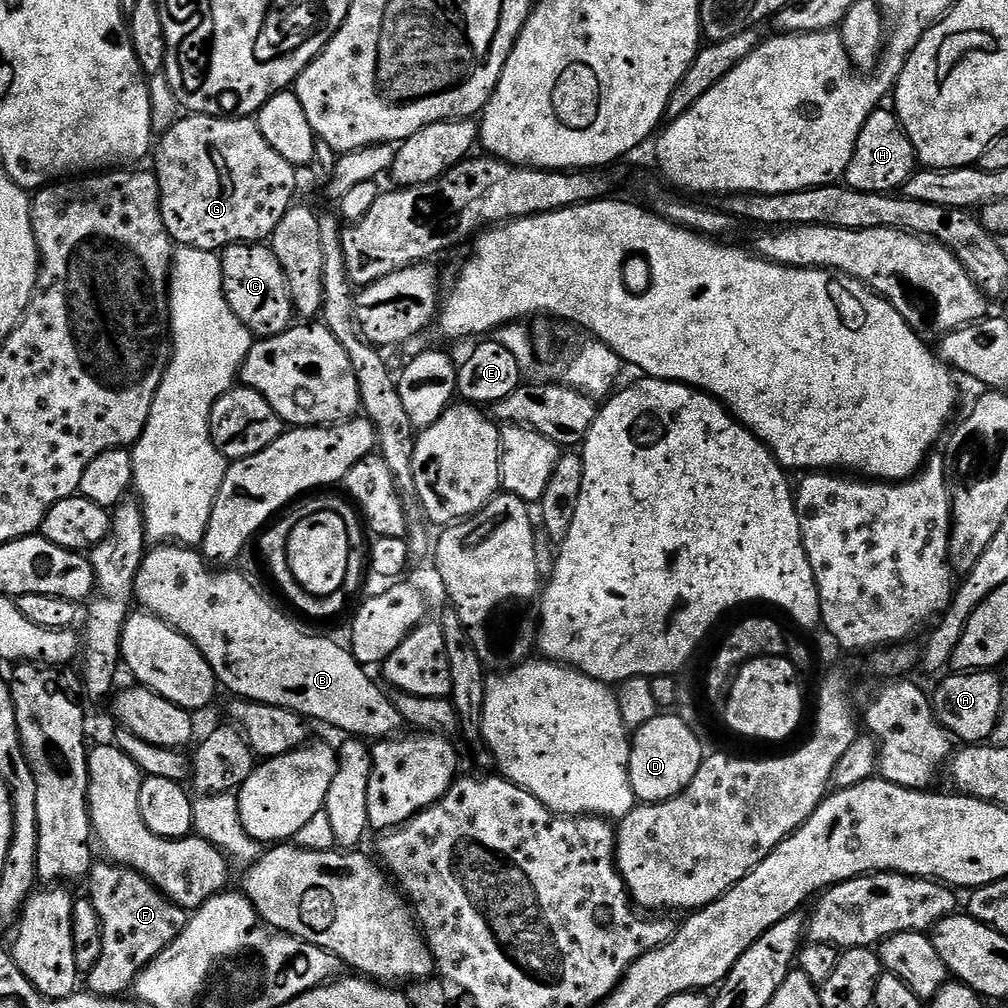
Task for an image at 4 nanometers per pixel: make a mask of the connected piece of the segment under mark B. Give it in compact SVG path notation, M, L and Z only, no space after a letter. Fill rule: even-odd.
M156 546L140 564L134 600L143 611L158 617L194 642L206 662L210 662L217 681L245 701L271 704L274 708L289 708L309 721L321 720L340 732L348 732L344 734L349 737L367 738L372 742L395 737L405 727L404 719L396 709L395 699L387 696L368 677L369 669L361 666L345 645L343 648L324 636L307 636L290 617L283 616L242 573L232 571L236 570L217 570L209 565L199 551L188 546Z

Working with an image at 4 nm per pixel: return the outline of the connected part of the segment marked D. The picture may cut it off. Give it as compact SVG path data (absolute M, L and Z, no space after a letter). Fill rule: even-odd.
M657 714L650 722L635 729L630 740L632 753L628 759L628 773L637 801L661 804L687 790L690 782L694 782L706 755L700 739L698 733L675 714Z

